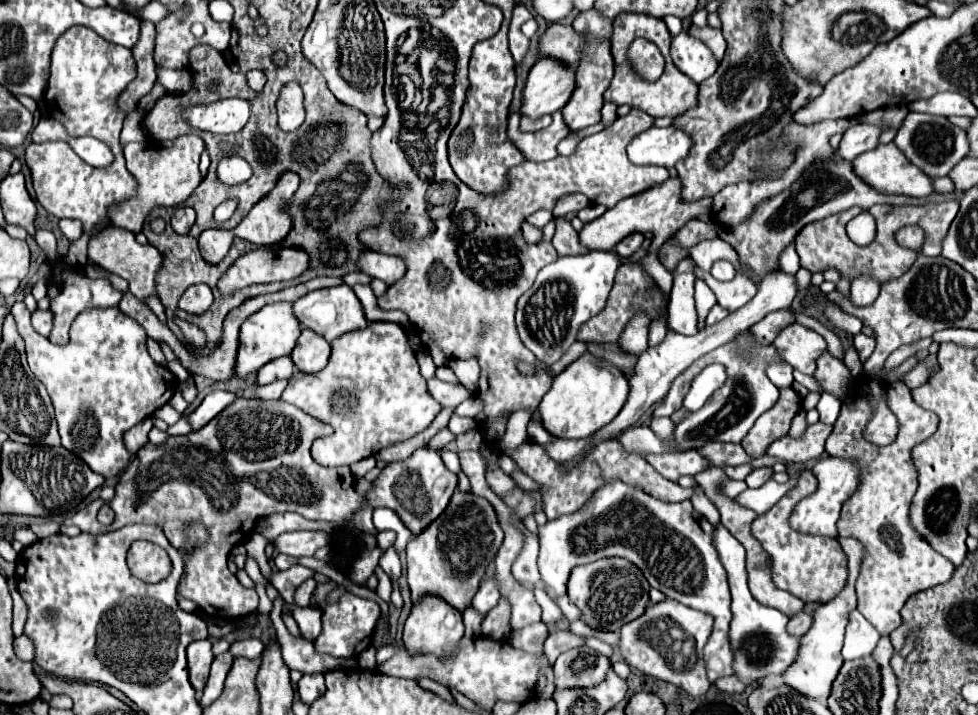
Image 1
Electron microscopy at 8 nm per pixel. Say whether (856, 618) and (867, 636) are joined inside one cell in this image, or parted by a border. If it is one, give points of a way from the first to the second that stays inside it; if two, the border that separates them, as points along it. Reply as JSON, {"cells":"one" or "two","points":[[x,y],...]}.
{"cells":"one","points":[[862,624]]}

